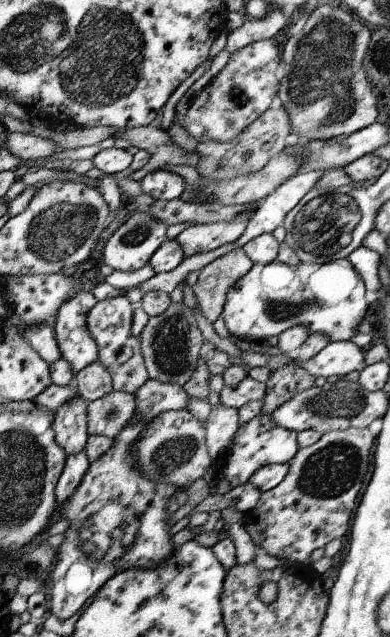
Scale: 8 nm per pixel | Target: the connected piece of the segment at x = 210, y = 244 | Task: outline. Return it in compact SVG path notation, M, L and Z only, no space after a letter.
M249 208L239 212L239 215L232 220L191 224L175 239L181 244L186 257L217 249L227 242L237 241L247 229L249 220L255 215L255 212L255 208Z

